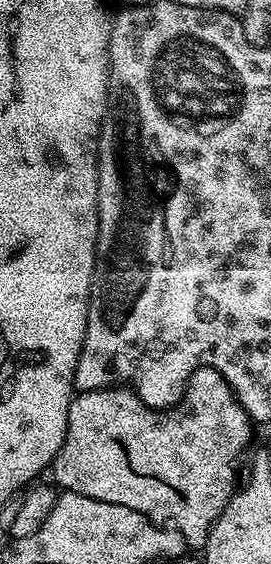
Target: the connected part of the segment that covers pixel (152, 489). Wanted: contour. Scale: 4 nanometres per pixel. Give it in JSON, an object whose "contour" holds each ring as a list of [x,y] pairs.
{"contour":[[[201,367],[186,383],[182,399],[174,407],[159,409],[144,405],[129,386],[75,394],[68,409],[64,445],[54,458],[53,482],[62,491],[75,491],[96,501],[108,501],[136,509],[153,523],[171,527],[184,537],[187,548],[205,548],[214,522],[224,513],[240,483],[238,462],[250,443],[252,421],[234,396],[233,389],[216,369]]]}

